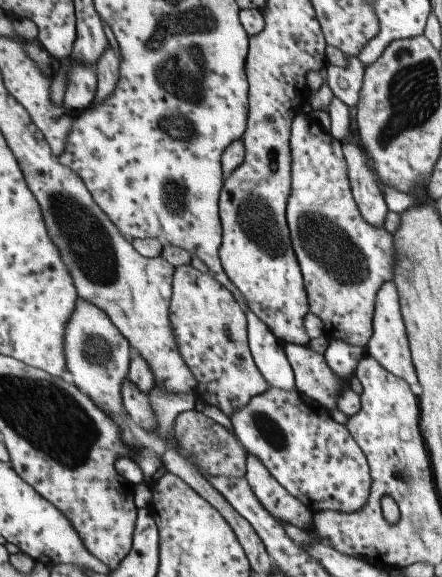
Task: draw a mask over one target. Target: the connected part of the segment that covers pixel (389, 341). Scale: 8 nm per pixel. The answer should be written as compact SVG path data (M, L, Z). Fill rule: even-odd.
M387 281L377 291L372 314L372 337L368 340L364 350L368 356L373 356L373 359L376 359L383 369L404 379L405 383L408 383L411 387L411 393L419 395L421 386L419 387L410 351L407 349L407 328L403 327L403 322L403 316L400 312L400 296L396 284Z

